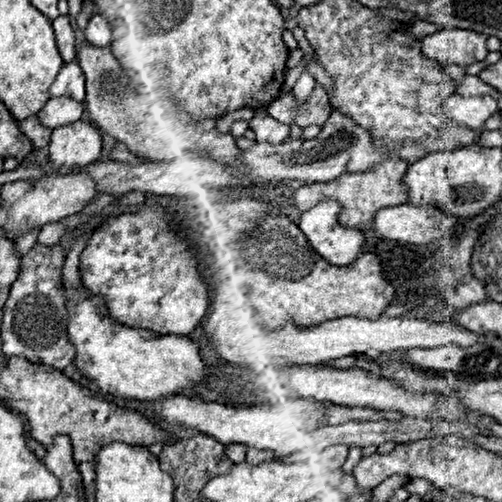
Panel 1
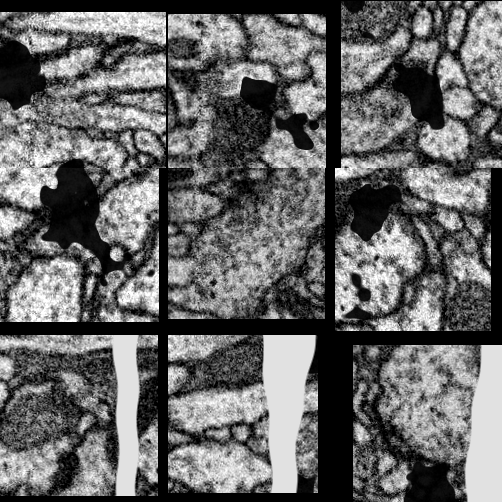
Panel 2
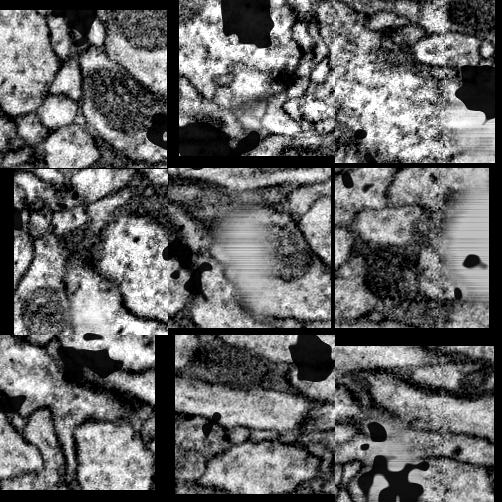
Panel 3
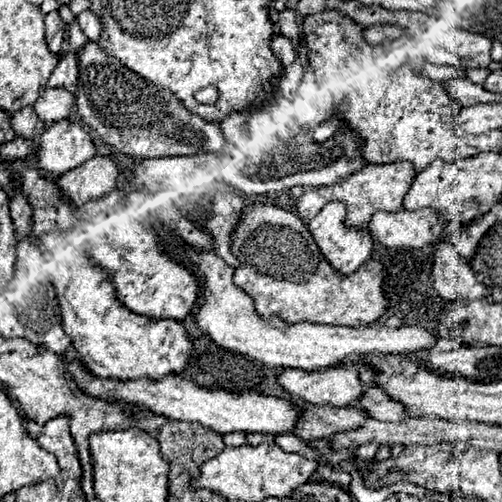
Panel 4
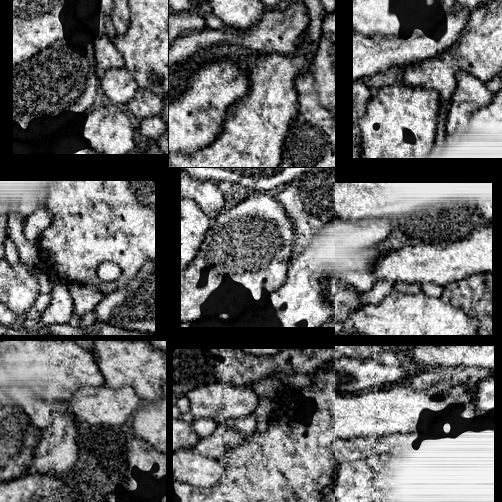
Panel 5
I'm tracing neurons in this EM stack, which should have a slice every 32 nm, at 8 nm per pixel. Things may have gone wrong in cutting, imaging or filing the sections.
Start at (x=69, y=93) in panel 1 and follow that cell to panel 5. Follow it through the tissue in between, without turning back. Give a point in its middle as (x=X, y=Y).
(x=106, y=57)

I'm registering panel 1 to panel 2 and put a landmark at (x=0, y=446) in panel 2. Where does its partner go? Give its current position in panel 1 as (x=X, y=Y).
(x=310, y=276)

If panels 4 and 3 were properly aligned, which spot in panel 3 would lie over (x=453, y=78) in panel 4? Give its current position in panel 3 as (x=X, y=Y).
(x=441, y=77)

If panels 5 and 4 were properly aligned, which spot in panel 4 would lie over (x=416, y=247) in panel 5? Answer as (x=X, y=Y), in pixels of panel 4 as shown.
(x=248, y=395)

